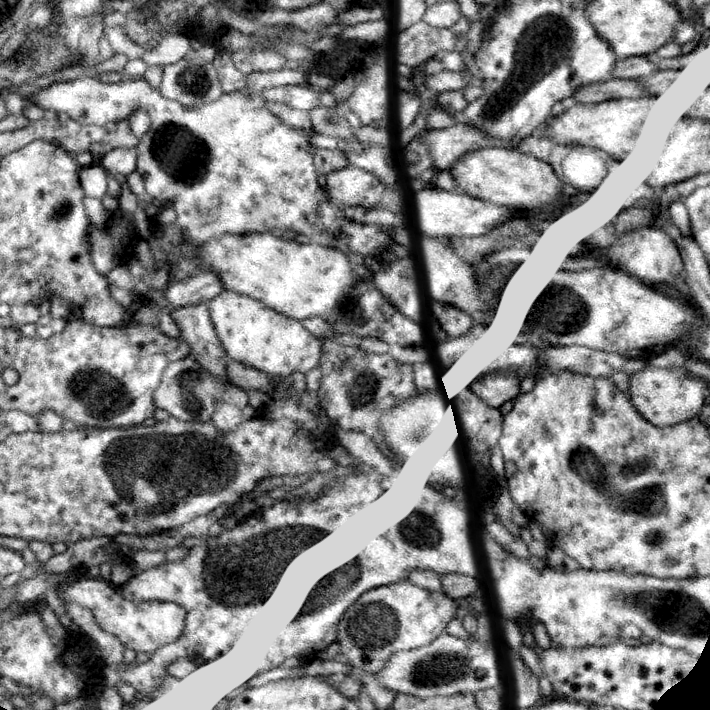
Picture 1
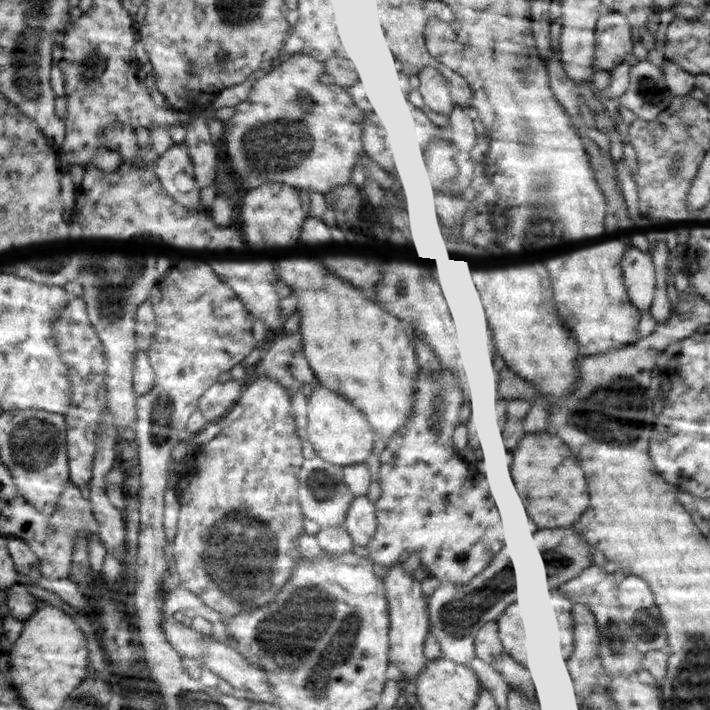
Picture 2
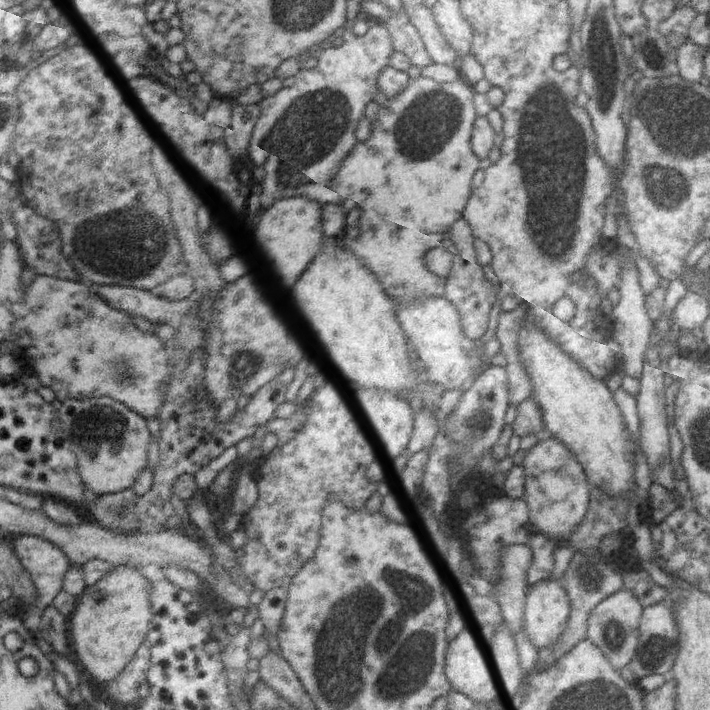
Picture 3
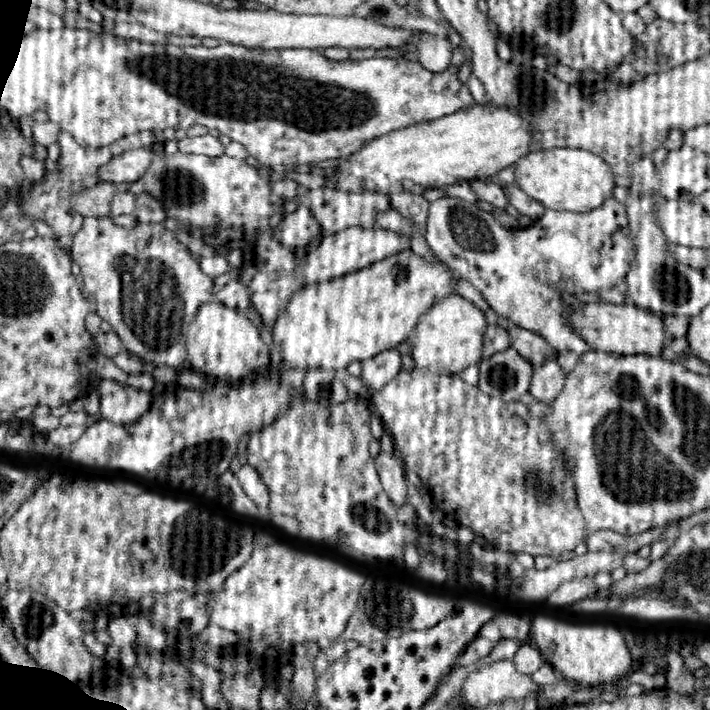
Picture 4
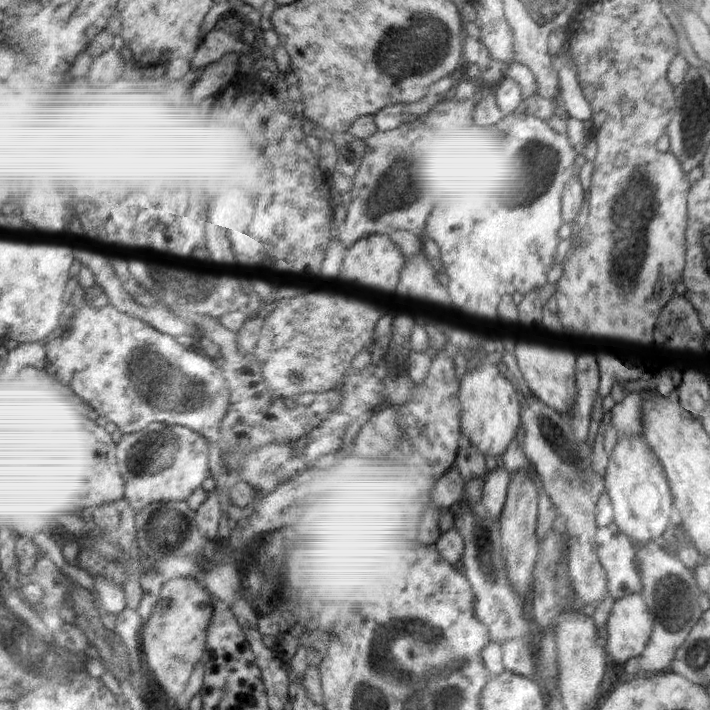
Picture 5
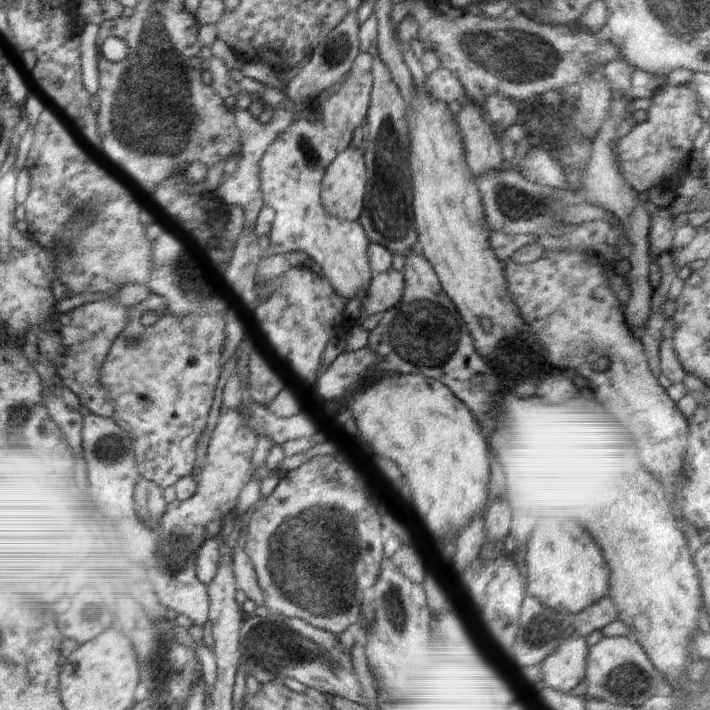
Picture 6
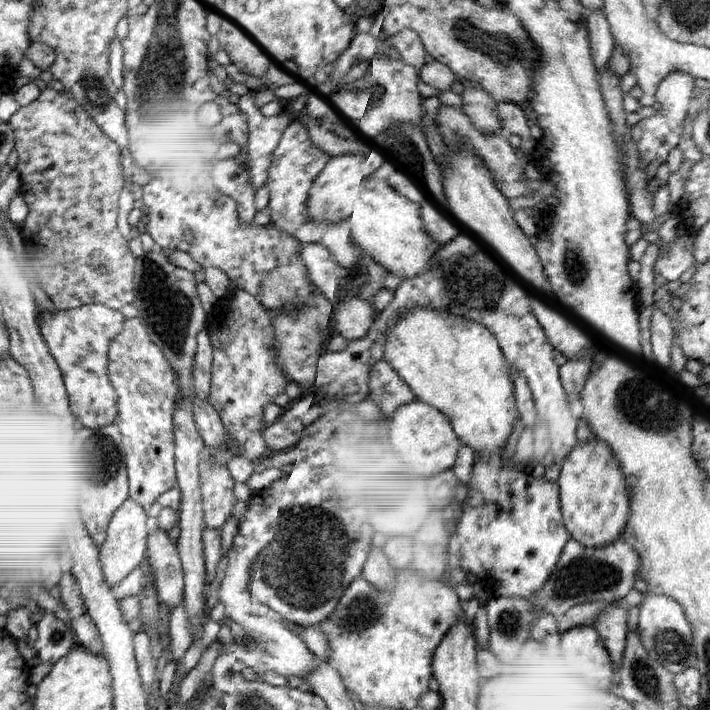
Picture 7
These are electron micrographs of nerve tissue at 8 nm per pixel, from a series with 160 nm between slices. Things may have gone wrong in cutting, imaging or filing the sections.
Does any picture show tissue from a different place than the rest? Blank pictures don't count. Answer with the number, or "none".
none

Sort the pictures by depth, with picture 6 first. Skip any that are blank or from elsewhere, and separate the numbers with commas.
6, 7, 2, 4, 3, 5, 1

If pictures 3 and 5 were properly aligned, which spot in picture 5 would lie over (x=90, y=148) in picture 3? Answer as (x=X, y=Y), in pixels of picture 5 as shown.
(x=149, y=219)

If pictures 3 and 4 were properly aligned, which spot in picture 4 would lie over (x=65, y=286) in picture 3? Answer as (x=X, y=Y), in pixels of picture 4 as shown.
(x=231, y=595)

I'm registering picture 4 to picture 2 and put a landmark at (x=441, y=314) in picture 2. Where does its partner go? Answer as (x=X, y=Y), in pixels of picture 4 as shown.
(x=403, y=208)

